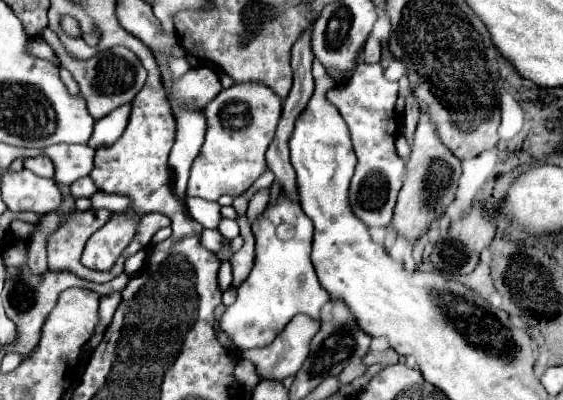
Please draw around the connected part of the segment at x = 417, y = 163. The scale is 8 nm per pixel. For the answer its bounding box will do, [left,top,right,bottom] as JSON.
[391,116,461,244]

